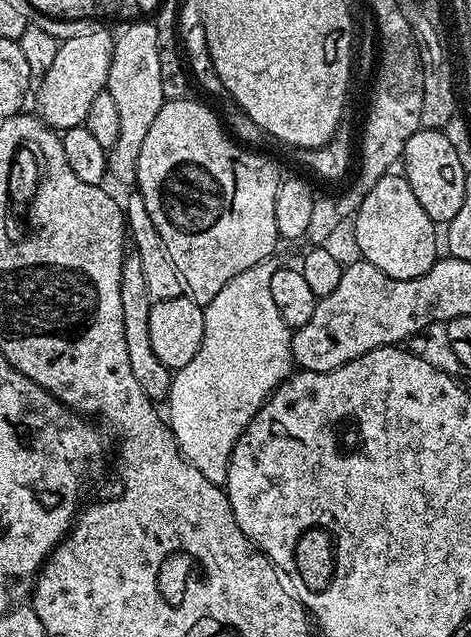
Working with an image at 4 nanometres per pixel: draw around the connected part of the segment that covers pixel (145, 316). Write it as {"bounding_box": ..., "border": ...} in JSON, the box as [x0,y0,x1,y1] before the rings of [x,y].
{"bounding_box":[119,252,173,404],"border":[[[136,252],[126,253],[123,260],[123,276],[119,276],[119,300],[123,303],[123,336],[127,336],[127,357],[131,359],[131,373],[139,383],[139,388],[154,403],[161,404],[169,397],[169,389],[173,383],[170,367],[155,356],[155,348],[151,348],[151,292],[147,292],[147,279],[143,277],[143,260]]]}

